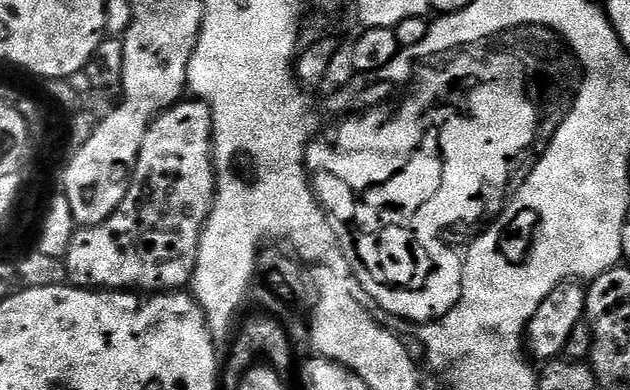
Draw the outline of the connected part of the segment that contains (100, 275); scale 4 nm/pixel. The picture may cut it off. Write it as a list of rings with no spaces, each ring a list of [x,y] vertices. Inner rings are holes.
[[[184,98],[181,99],[179,104],[173,104],[171,108],[167,108],[165,112],[160,113],[149,124],[146,134],[142,138],[142,150],[136,159],[136,168],[132,171],[132,185],[129,186],[126,198],[118,206],[118,210],[114,210],[114,214],[110,214],[110,218],[106,218],[106,222],[102,222],[98,226],[77,227],[76,233],[70,238],[68,253],[62,257],[68,271],[68,280],[78,288],[131,290],[137,294],[163,294],[187,289],[191,285],[192,275],[196,269],[200,239],[204,233],[204,224],[208,221],[208,215],[215,197],[216,166],[212,163],[212,112],[202,100]]]

